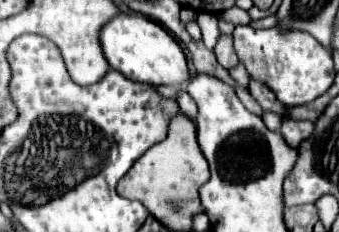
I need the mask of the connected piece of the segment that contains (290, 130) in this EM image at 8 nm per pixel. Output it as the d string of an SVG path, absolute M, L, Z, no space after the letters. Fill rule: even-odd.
M283 119L281 121L281 137L291 145L297 147L305 137L309 137L309 133L313 131L313 123L311 121L295 121L295 119Z

